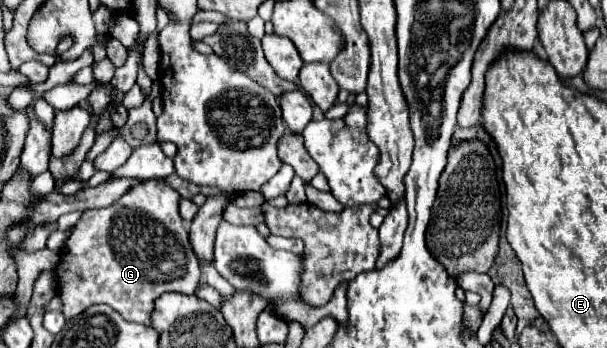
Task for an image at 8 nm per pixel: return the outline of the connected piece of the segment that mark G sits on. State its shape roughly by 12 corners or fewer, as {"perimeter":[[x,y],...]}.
{"perimeter":[[161,180],[85,210],[59,256],[65,318],[151,326],[199,260]]}

